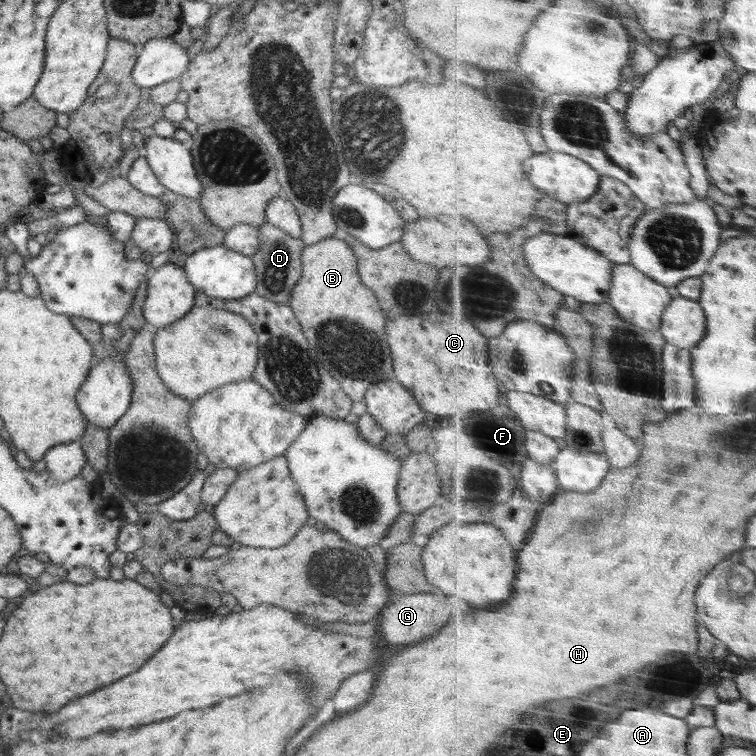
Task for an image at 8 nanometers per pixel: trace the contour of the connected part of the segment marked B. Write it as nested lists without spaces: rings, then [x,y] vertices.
[[[340,234],[306,245],[301,254],[302,276],[292,289],[289,307],[294,311],[310,348],[316,352],[352,402],[365,400],[368,387],[395,374],[386,342],[386,318],[374,293],[362,284],[357,258]]]

